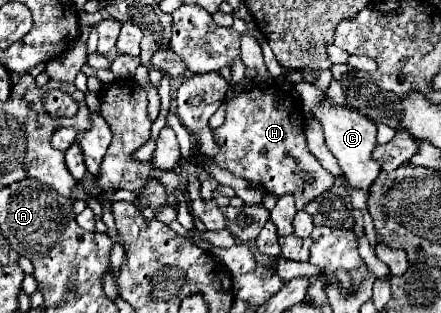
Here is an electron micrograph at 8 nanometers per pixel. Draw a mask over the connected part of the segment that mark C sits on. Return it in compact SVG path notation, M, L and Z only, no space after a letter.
M323 96L323 100L309 110L309 116L315 118L321 124L321 128L325 132L327 148L337 158L345 180L351 186L355 186L355 188L369 190L369 186L373 184L373 180L381 172L379 164L375 164L375 160L371 158L371 152L377 146L377 138L375 138L377 128L375 128L375 124L369 118L361 116L359 112L355 112L355 110L351 110L347 106L335 106L335 104L331 104L331 100L327 96Z

